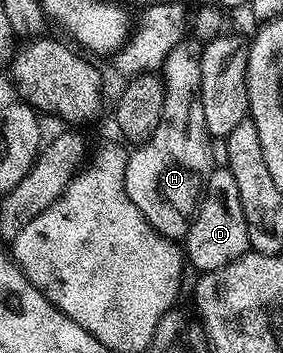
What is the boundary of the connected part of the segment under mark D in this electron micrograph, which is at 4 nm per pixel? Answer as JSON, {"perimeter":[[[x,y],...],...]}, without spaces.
{"perimeter":[[[217,166],[205,181],[197,215],[183,241],[183,252],[188,263],[197,267],[198,273],[214,272],[226,268],[231,262],[250,251],[247,238],[247,218],[243,218],[243,202],[239,202],[239,189],[228,167]]]}

